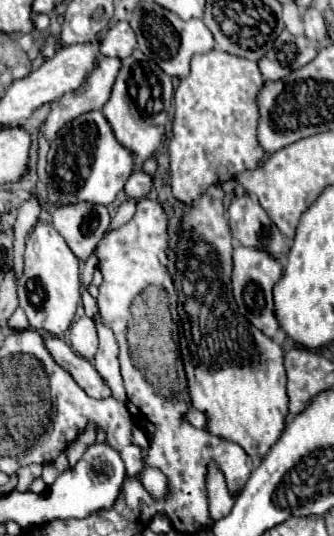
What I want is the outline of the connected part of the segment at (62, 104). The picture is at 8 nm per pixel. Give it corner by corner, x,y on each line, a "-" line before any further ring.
101,57
99,65
95,65
91,77
87,77
87,81
75,93
67,93
57,101
55,109
49,113
49,117
45,121
45,135
49,139
53,139
57,135
57,131
63,129
69,121
77,119
79,115
83,115
87,111
103,109
103,105
111,97
111,89
119,75
119,69
121,69
119,59

